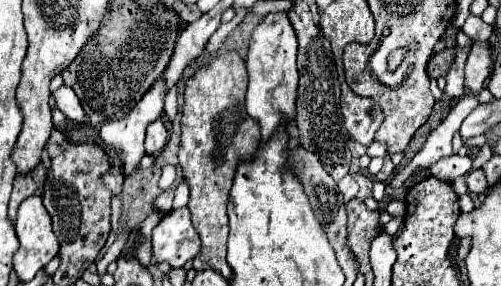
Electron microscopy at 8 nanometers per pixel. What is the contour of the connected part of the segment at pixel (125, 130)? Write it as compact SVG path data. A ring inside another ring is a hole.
M164 77L138 101L138 105L120 121L104 123L100 137L106 145L118 149L126 177L134 175L138 161L144 157L144 133L150 121L162 117L164 111Z

